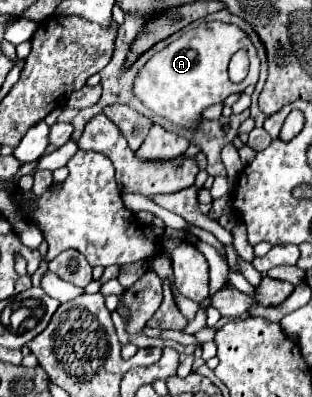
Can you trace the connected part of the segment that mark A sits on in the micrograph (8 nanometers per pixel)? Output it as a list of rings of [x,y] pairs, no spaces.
[[[221,21],[203,23],[195,29],[185,31],[177,41],[169,43],[165,49],[155,53],[137,73],[133,81],[135,97],[151,109],[155,115],[165,117],[175,127],[183,131],[197,131],[203,121],[203,111],[215,103],[223,103],[231,93],[241,93],[247,85],[231,83],[227,75],[227,65],[237,49],[247,49],[251,57],[251,67],[247,75],[247,85],[259,79],[259,59],[249,37],[237,27]]]

